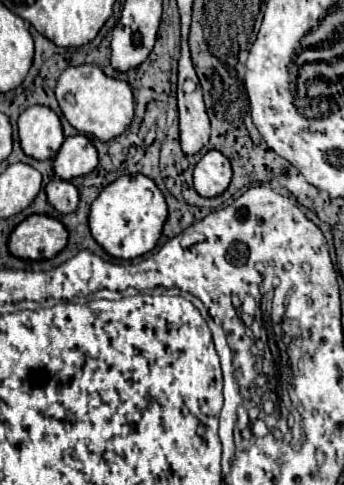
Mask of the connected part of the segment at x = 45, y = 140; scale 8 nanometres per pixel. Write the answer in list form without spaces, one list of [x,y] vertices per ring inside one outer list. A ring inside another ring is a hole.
[[[44,105],[28,107],[18,119],[18,137],[26,155],[38,161],[52,159],[64,141],[60,117]]]

